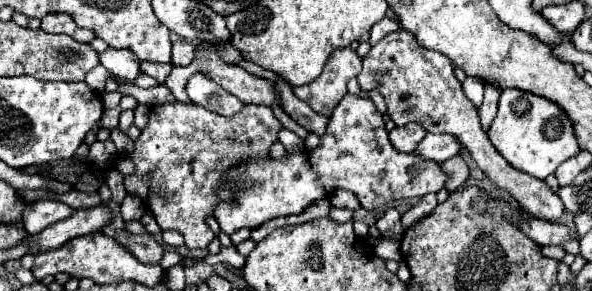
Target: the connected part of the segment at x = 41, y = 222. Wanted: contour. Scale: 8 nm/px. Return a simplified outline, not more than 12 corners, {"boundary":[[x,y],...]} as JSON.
{"boundary":[[59,200],[25,206],[21,222],[29,234],[65,220],[73,208]]}

